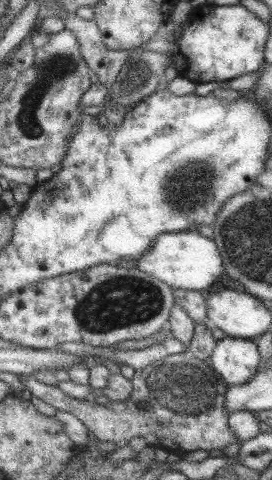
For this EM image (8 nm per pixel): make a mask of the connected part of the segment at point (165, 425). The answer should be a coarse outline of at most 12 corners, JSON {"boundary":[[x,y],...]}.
{"boundary":[[187,350],[134,371],[130,398],[25,390],[115,449],[135,436],[176,456],[241,444],[228,384]]}

